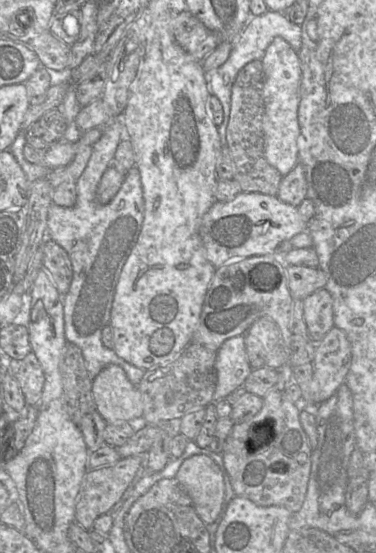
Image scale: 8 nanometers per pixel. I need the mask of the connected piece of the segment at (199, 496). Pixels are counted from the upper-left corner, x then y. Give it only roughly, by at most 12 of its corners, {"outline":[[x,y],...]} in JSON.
{"outline":[[208,455],[185,460],[175,477],[209,525],[235,496]]}

